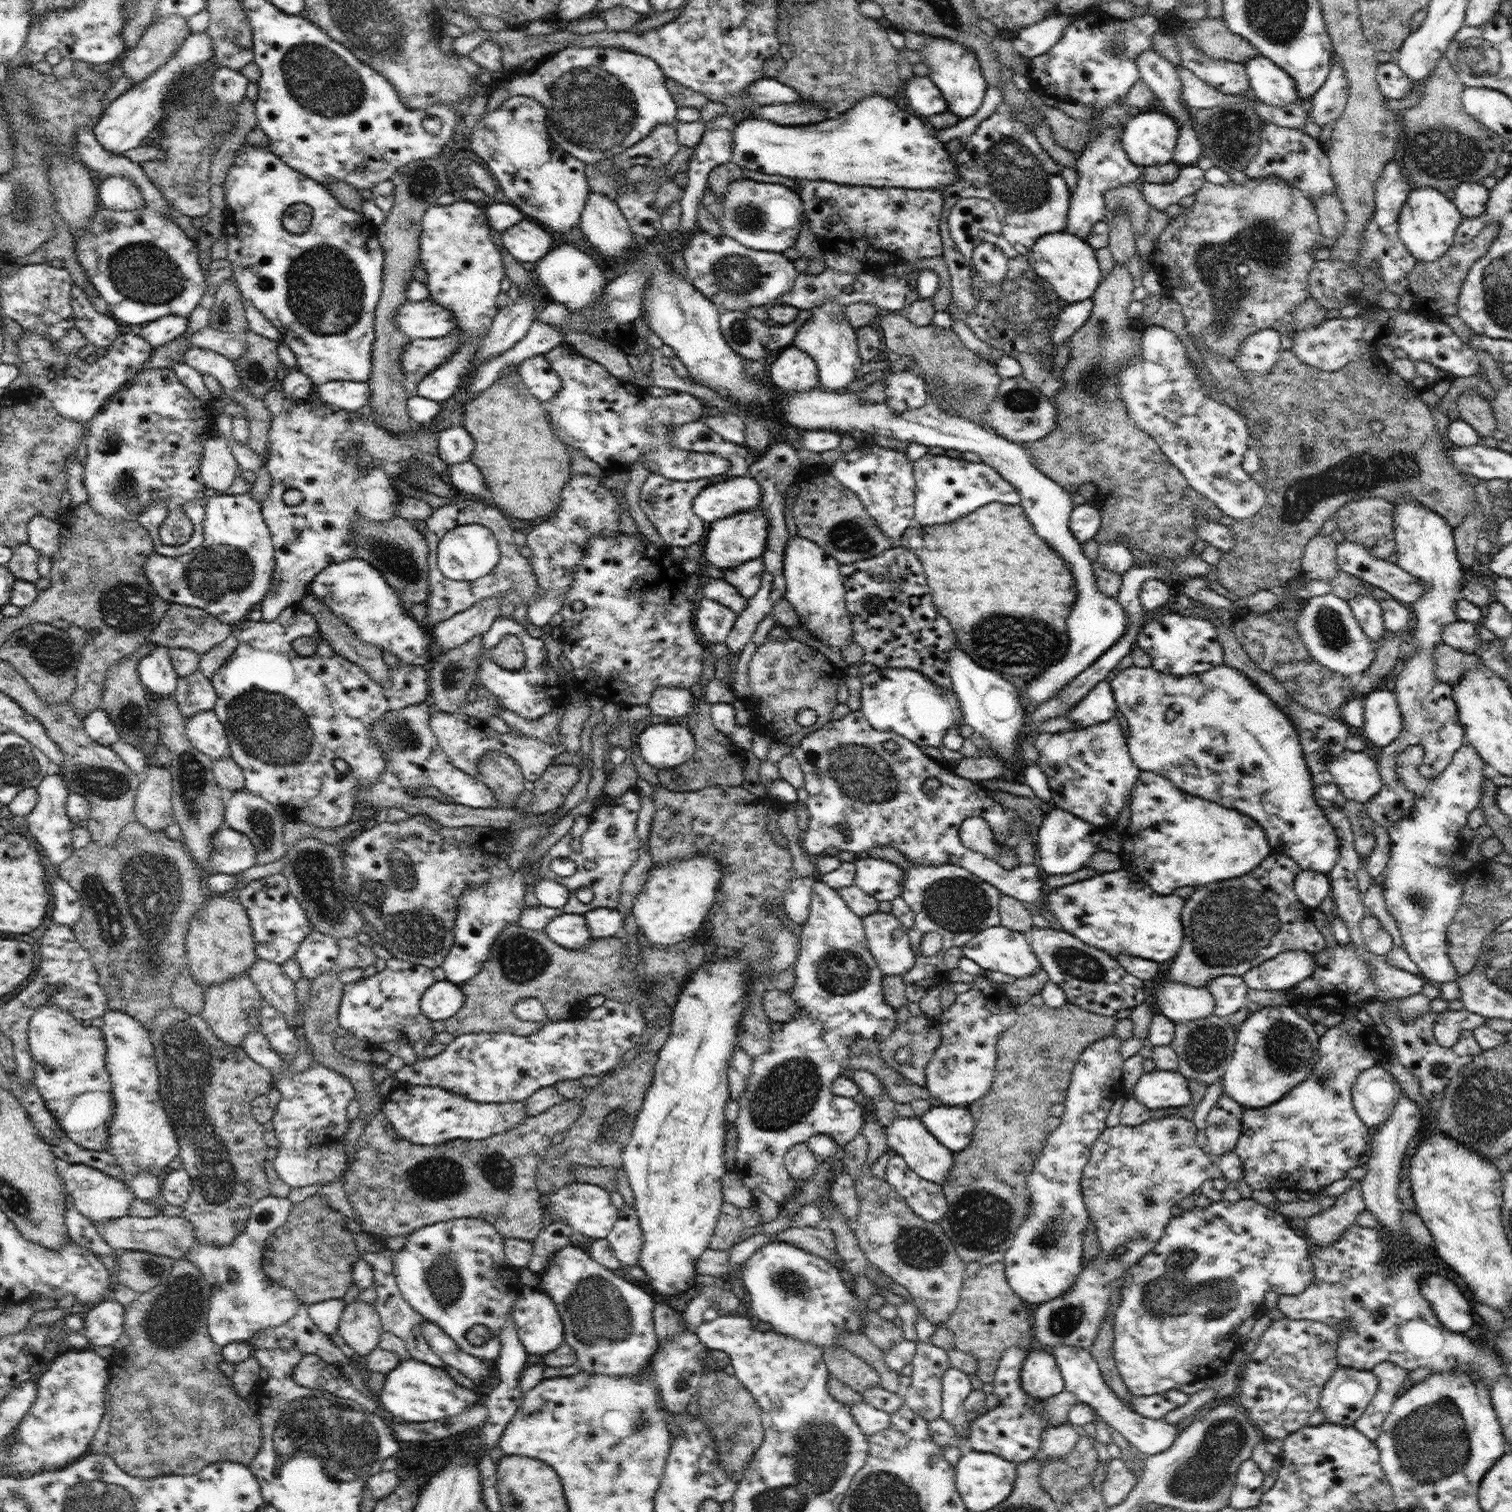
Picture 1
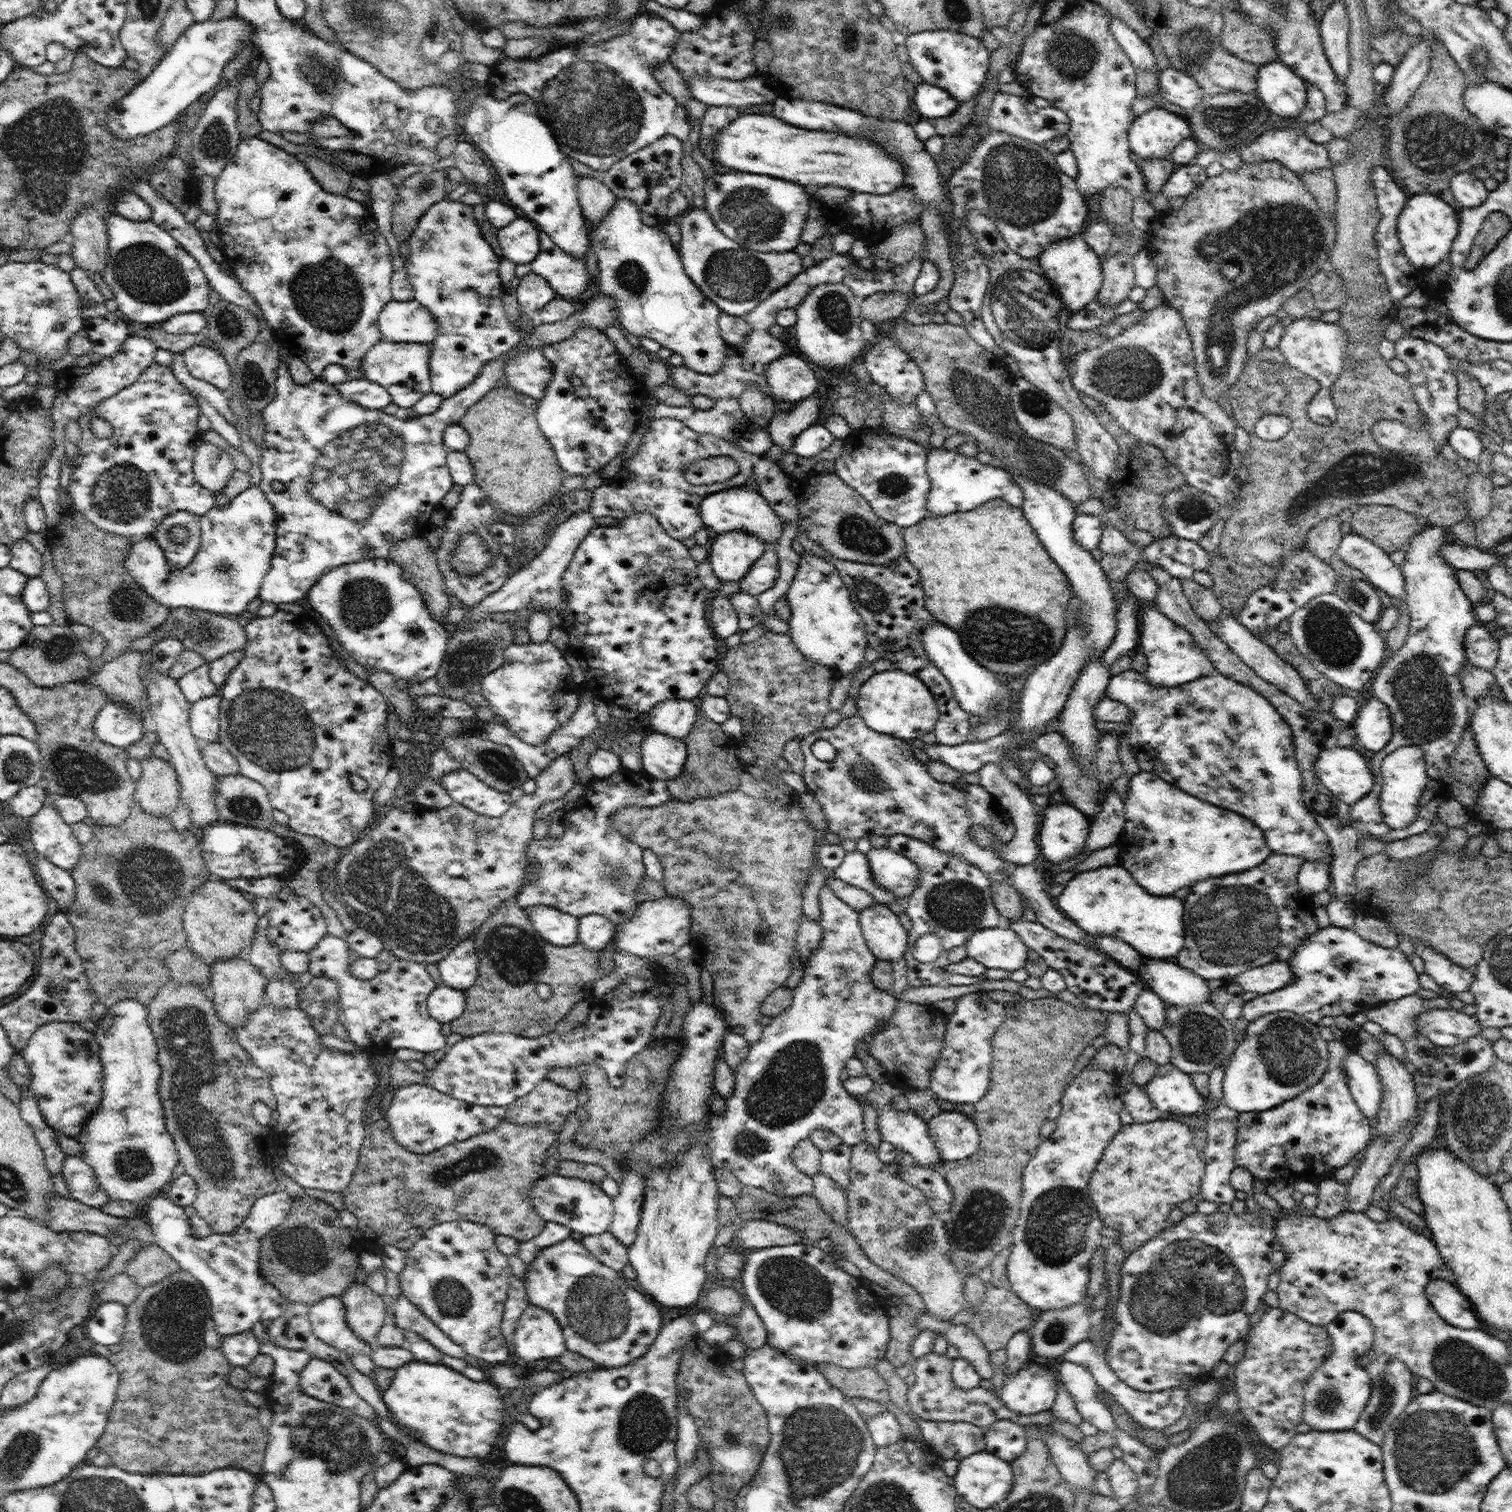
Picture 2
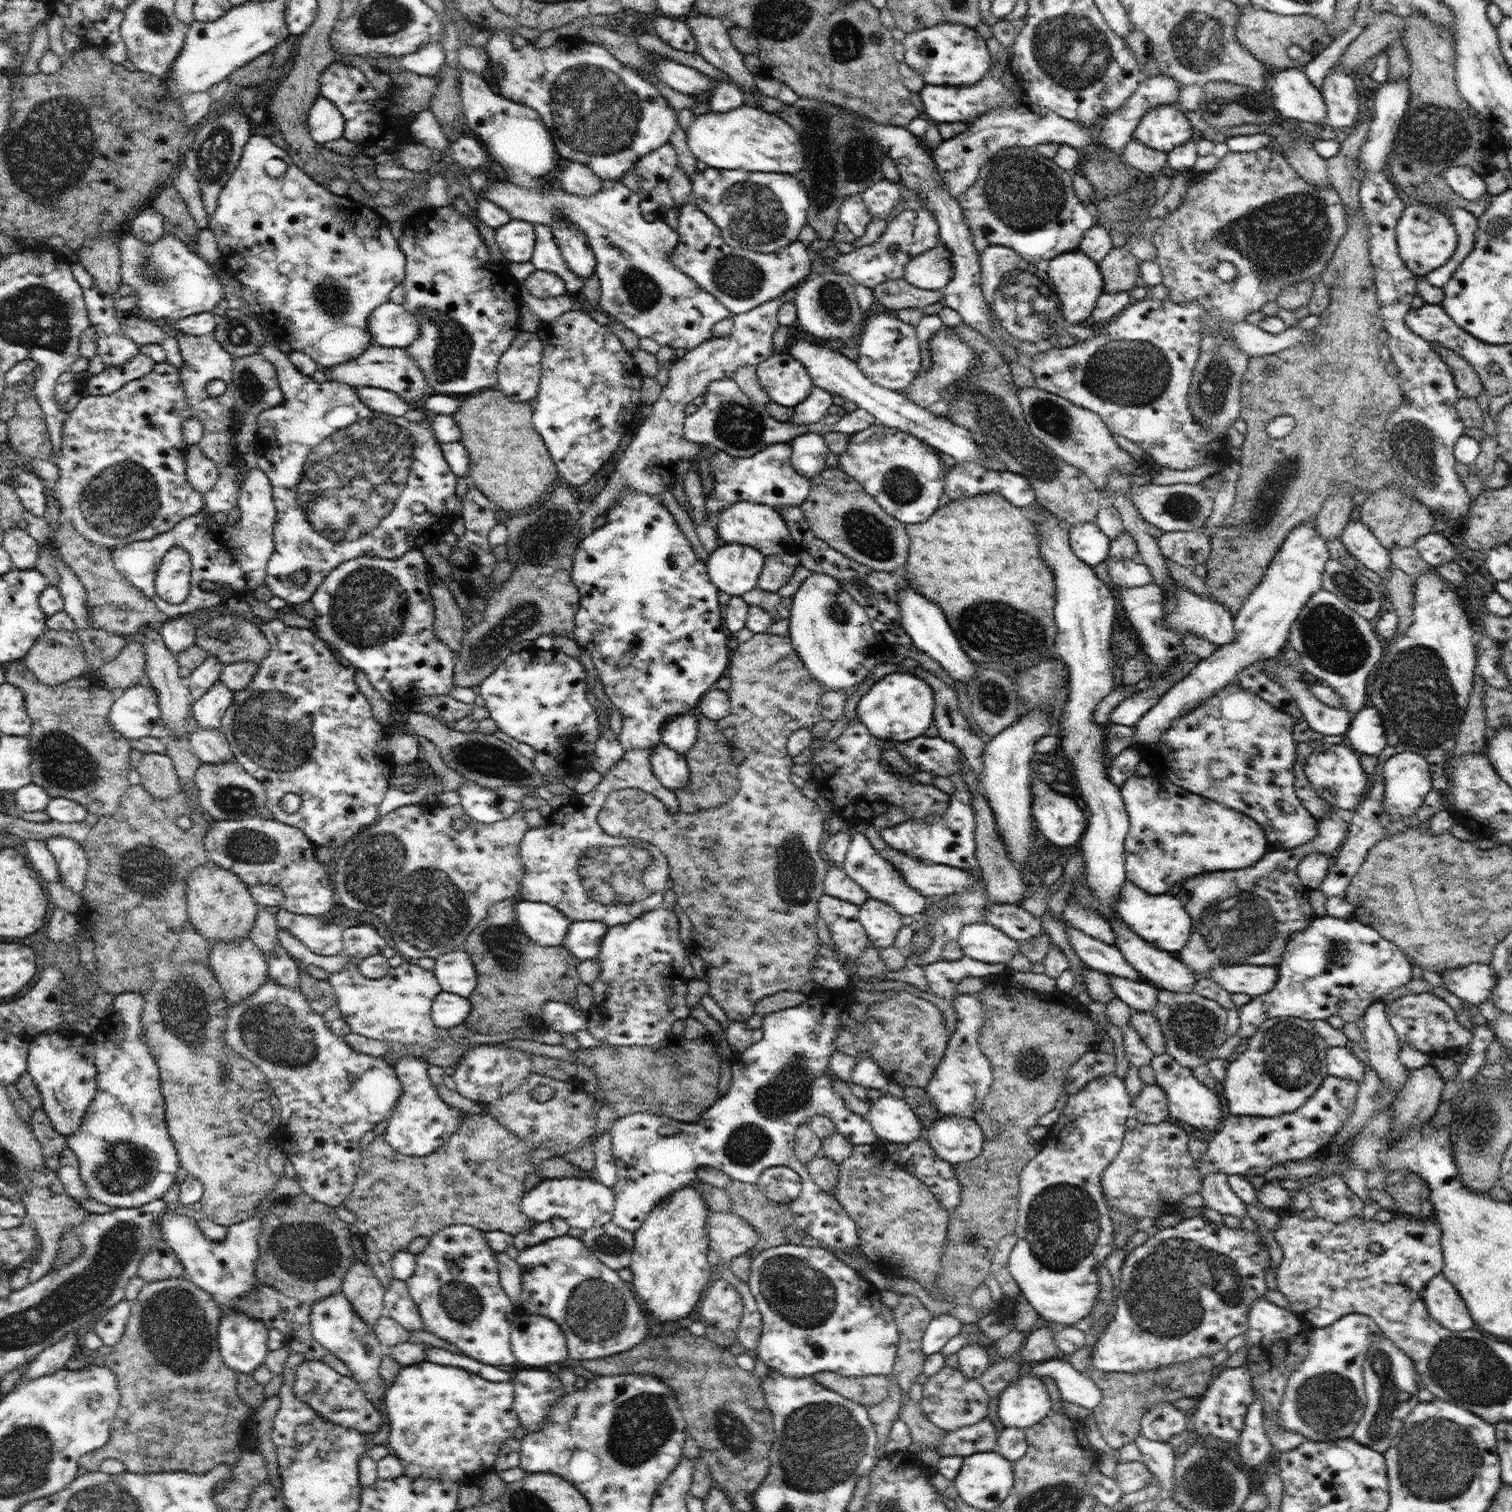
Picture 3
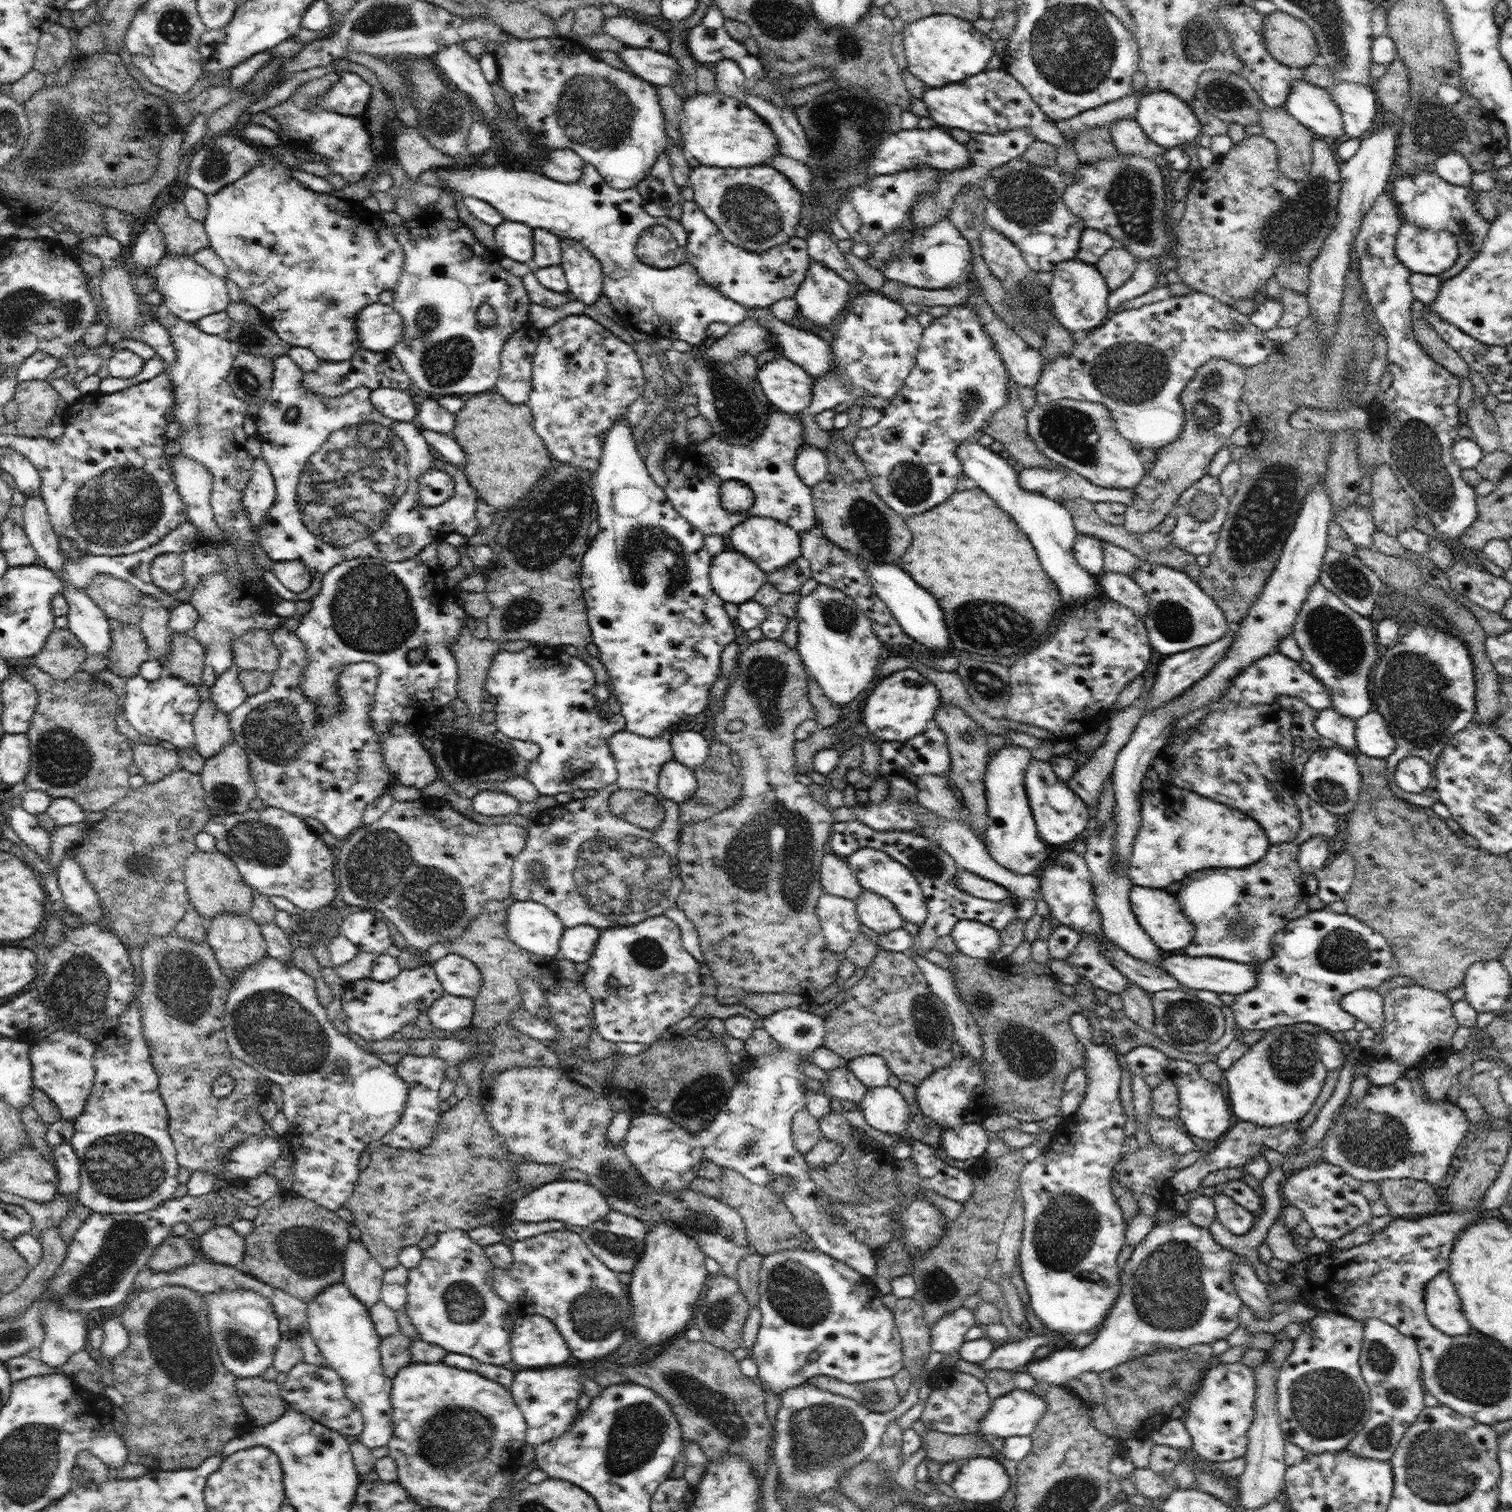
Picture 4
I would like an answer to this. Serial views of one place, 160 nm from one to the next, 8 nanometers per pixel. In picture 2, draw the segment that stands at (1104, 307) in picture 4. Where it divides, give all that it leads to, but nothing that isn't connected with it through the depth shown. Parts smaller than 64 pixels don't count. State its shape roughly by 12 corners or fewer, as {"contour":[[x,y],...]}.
{"contour":[[1082,232],[1038,262],[1072,313],[1097,298],[1101,258]]}

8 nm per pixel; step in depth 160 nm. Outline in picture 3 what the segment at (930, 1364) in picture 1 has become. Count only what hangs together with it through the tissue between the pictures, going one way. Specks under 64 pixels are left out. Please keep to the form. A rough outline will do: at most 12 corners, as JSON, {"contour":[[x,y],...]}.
{"contour":[[945,1365],[919,1401],[946,1430],[976,1424],[989,1396],[978,1379]]}

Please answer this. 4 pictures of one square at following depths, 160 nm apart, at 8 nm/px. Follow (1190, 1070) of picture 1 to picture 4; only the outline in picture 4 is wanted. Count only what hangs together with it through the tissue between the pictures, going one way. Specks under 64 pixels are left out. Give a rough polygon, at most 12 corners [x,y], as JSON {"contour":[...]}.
{"contour":[[1187,989],[1151,993],[1154,1031],[1205,1053],[1225,1033],[1221,1008]]}

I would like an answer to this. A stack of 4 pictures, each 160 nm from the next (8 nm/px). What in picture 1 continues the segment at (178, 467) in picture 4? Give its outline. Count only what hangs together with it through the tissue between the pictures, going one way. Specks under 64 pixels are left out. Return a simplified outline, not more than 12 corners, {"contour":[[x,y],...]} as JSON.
{"contour":[[223,435],[204,442],[199,471],[224,492],[239,465]]}

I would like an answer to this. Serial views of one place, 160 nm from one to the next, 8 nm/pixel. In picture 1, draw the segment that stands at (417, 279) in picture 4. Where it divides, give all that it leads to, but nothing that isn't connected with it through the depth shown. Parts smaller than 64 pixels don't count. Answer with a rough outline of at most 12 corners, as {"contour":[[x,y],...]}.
{"contour":[[429,207],[419,257],[429,298],[463,336],[422,378],[441,404],[500,309],[505,269],[483,210]]}

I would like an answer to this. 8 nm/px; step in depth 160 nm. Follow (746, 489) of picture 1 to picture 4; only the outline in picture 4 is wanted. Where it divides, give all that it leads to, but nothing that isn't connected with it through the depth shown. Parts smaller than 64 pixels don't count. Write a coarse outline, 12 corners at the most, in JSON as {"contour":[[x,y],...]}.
{"contour":[[765,516],[730,532],[736,551],[766,573],[801,555],[801,536]]}

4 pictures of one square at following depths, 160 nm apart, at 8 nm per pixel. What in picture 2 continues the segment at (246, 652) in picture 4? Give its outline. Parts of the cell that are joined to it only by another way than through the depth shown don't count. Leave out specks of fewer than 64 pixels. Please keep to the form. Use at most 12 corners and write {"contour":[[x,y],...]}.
{"contour":[[181,607],[160,630],[134,640],[149,651],[178,638],[207,662],[243,650],[233,616]]}

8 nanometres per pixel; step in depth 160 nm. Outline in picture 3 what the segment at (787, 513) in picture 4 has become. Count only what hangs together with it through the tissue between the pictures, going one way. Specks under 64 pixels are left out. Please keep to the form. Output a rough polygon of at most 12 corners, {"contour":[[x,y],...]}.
{"contour":[[791,444],[738,458],[716,451],[710,517],[736,500],[780,512],[800,506],[810,480]]}

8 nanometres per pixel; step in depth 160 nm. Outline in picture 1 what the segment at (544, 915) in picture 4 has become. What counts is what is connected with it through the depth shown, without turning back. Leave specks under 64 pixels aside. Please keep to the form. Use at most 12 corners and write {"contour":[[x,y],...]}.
{"contour":[[560,913],[545,926],[561,947],[580,950],[593,940],[582,914]]}

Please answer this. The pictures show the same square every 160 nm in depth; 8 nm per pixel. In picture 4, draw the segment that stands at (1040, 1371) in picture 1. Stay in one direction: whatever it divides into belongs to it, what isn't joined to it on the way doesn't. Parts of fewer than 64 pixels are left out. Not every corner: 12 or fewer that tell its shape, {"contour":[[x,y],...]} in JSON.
{"contour":[[1012,1389],[994,1400],[979,1430],[1030,1437],[1045,1400]]}

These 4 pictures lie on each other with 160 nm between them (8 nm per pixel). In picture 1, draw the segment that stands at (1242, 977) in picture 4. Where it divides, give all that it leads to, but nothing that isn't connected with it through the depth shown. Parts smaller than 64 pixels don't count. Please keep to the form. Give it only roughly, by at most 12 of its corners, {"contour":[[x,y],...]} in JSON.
{"contour":[[1288,950],[1243,974],[1248,989],[1306,980],[1316,953]]}

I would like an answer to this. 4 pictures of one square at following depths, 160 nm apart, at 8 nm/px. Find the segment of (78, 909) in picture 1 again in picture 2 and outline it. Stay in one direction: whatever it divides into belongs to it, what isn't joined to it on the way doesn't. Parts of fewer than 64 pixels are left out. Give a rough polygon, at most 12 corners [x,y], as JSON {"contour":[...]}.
{"contour":[[44,857],[36,870],[58,912],[72,908],[76,896],[71,873]]}

